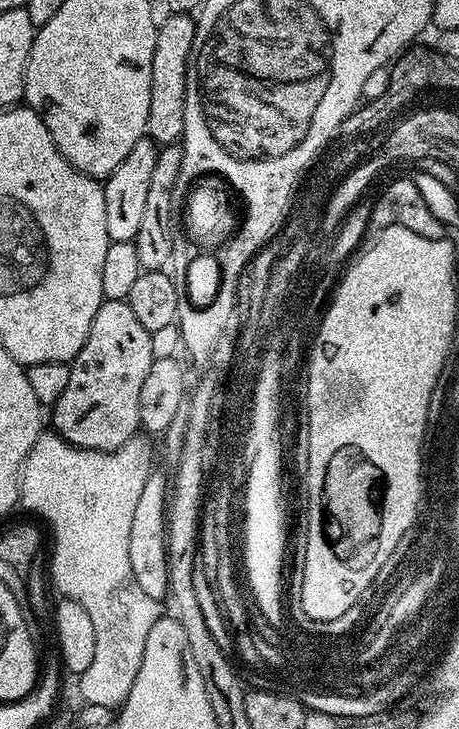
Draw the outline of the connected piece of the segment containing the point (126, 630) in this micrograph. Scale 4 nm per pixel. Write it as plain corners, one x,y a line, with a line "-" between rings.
44,430
34,442
28,457
24,459
24,470
20,474
20,504
28,507
32,512
37,512
42,519
48,520
53,534
56,535
56,549
52,552
52,580
56,583
57,590
61,592
59,595
69,600
77,600
82,606
82,610
86,610
86,614
90,614
90,623
94,626
94,662
78,676
81,701
84,704
106,706
113,710
119,709
130,694
130,686
134,686
134,678
138,678
138,670
142,666
142,654
146,650
146,634
150,634
154,622
159,620
162,615
161,601
150,598
150,594
144,593
142,586
138,586
138,582
134,582
134,570
130,570
130,522
134,519
134,509
142,494
142,486
146,486
146,478
154,471
152,444
147,439
151,440
147,435
137,434
131,436
118,450
99,452
98,450
75,448
73,444
68,444
61,436
56,435
55,431

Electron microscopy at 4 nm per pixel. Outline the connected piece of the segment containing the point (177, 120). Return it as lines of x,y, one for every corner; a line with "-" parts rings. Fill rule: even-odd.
165,15
165,20
157,27
156,41
154,42
154,66
150,66
150,114
146,114
147,139
155,140
157,145
177,143
184,135
186,122
186,74
188,61
192,58
194,46
195,19
191,15

